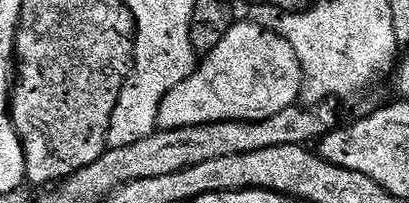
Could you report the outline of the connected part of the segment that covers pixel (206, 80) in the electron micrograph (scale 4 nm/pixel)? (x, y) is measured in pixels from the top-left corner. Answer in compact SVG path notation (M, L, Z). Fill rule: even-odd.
M234 22L226 34L223 41L211 52L204 56L204 59L194 69L193 74L184 82L180 82L163 98L162 104L158 108L158 122L163 129L168 128L190 128L194 124L215 124L225 120L263 120L272 118L272 114L280 114L280 110L288 110L299 103L302 95L302 64L298 61L296 50L277 31L269 32L266 28L261 28L258 24L240 24Z

